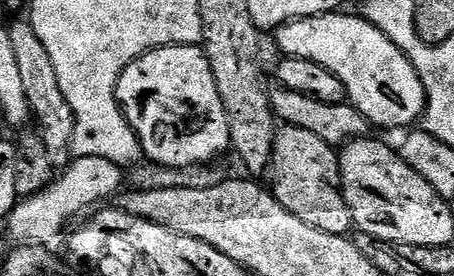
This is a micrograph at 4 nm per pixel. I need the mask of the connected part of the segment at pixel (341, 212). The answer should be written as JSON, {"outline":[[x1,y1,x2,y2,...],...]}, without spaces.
{"outline":[[279,126,274,132,274,157,270,160,269,178,274,178,272,193,280,205,292,217,300,217,304,225,312,225,312,229,320,229,324,233,349,236,354,227,354,218,344,201,342,182,340,181,340,165,338,164,338,151,330,147,316,133,308,133,308,129,299,127]]}

